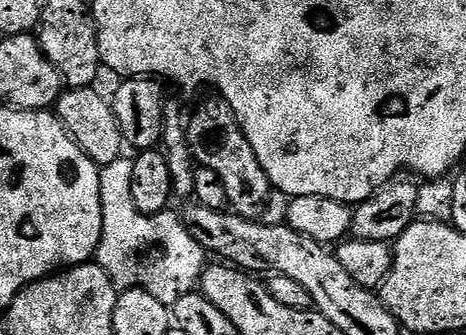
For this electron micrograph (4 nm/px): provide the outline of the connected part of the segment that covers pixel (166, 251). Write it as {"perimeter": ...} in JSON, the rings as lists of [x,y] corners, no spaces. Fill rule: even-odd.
{"perimeter":[[[122,155],[114,163],[103,166],[100,171],[100,194],[102,195],[102,239],[96,248],[95,264],[101,265],[110,275],[117,290],[141,289],[150,291],[158,303],[174,307],[178,299],[193,292],[200,284],[206,268],[206,251],[186,231],[183,220],[172,211],[158,215],[142,215],[134,207],[130,196],[132,157]]]}

